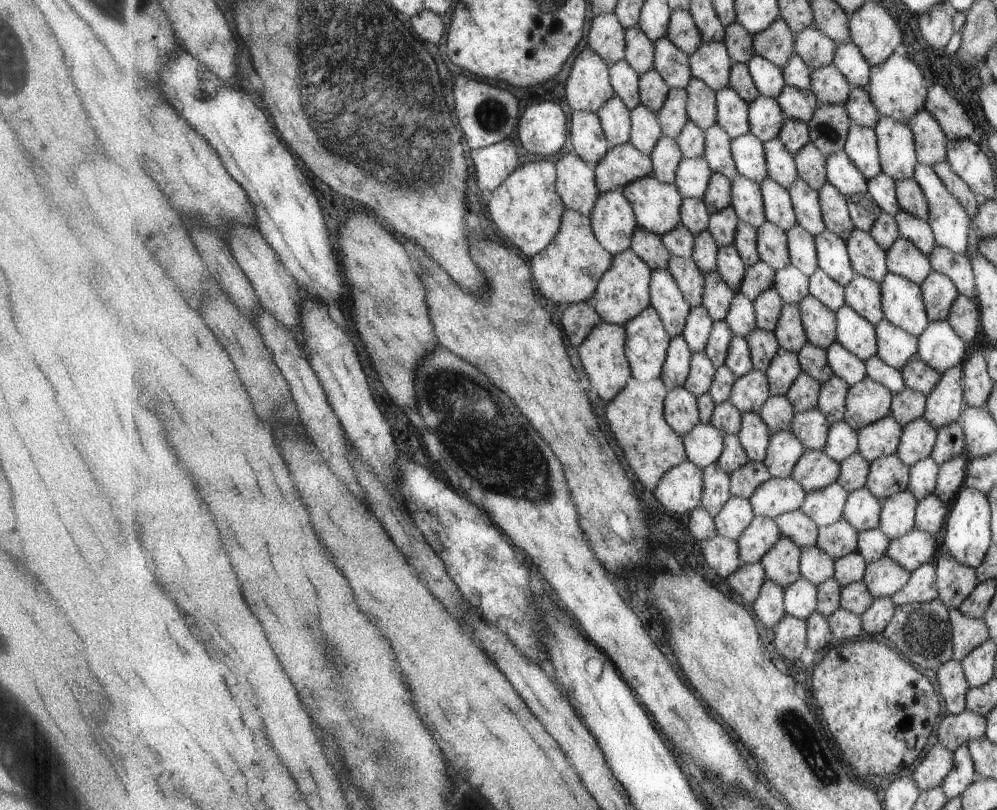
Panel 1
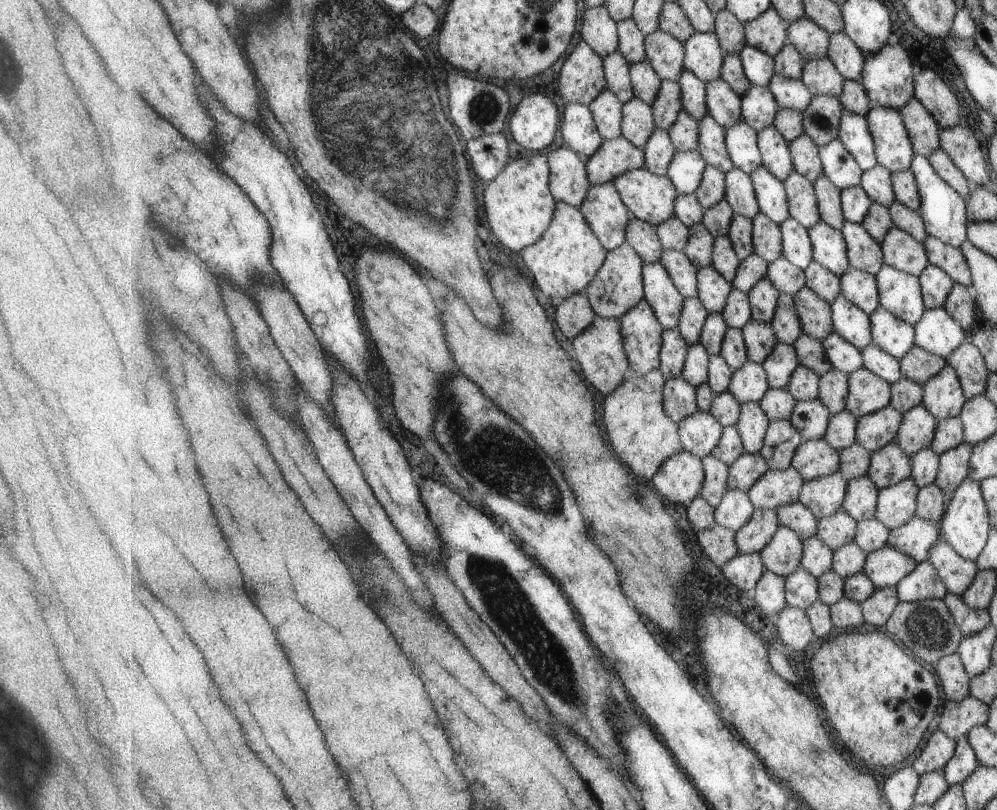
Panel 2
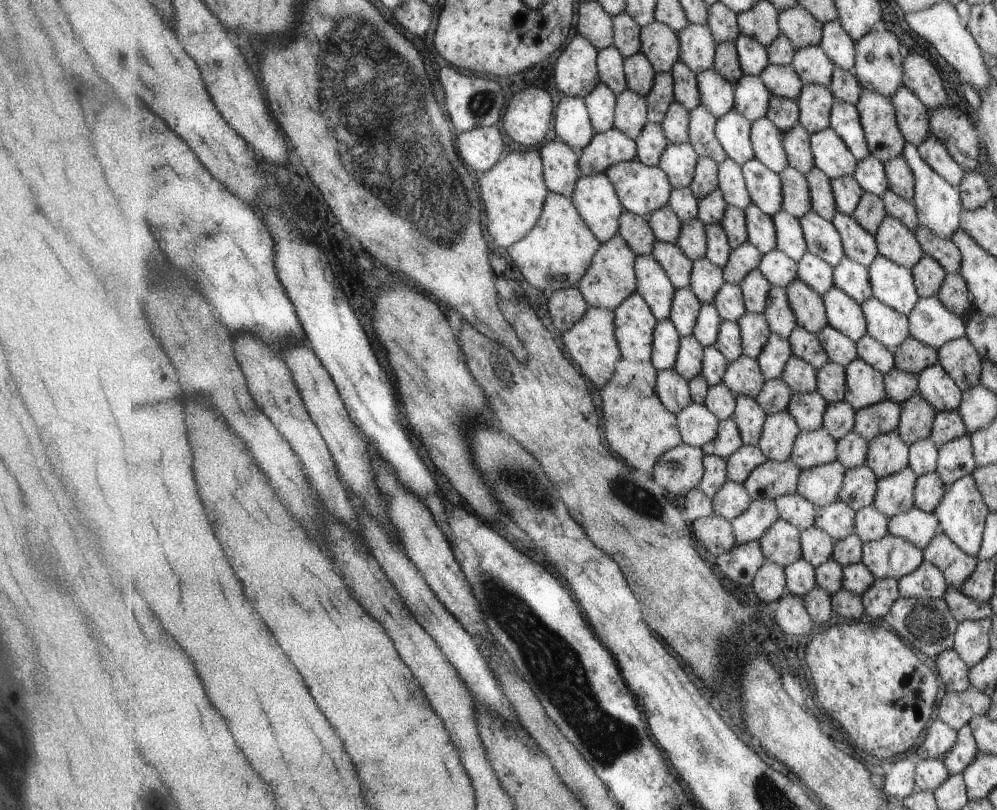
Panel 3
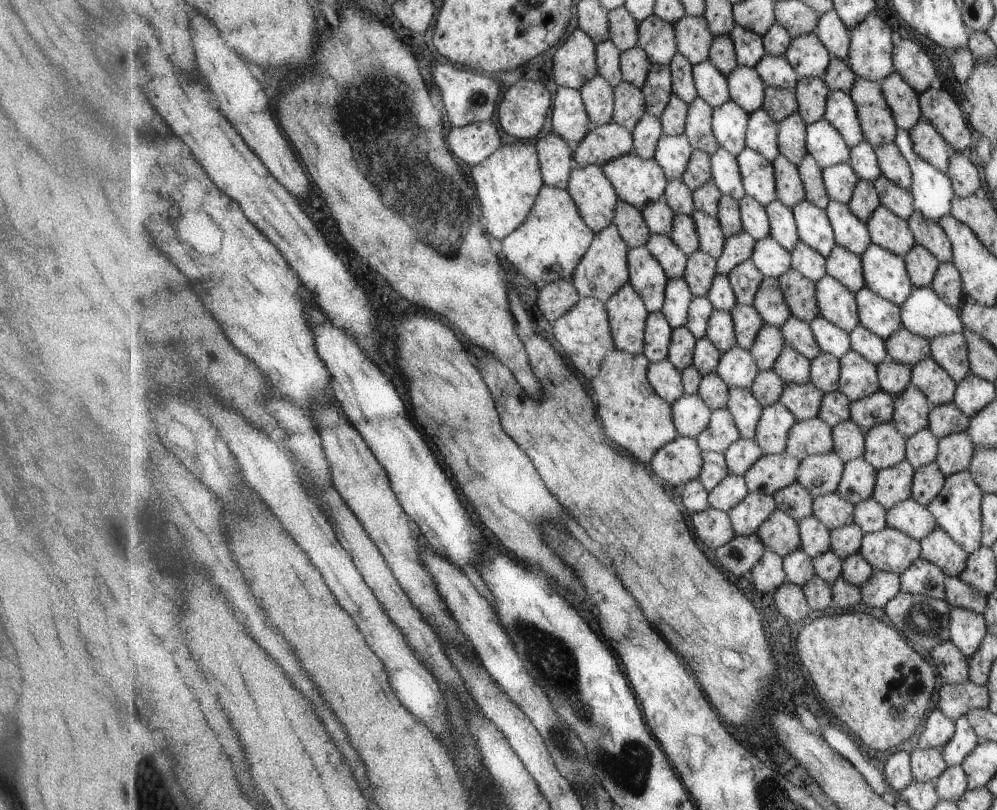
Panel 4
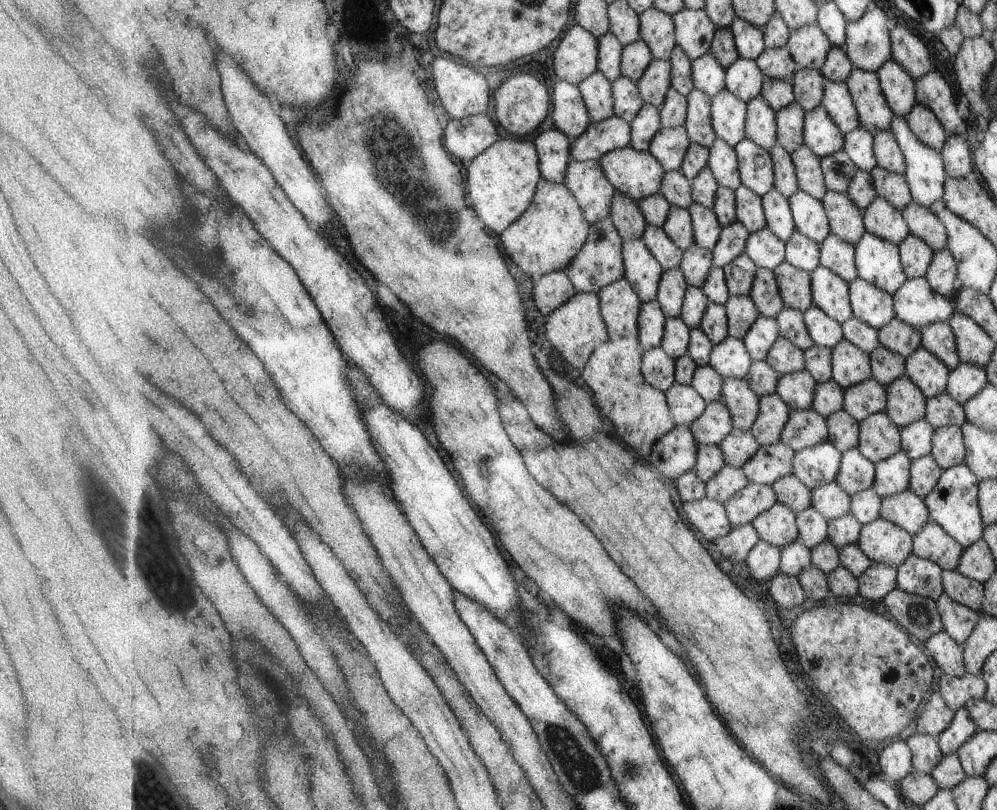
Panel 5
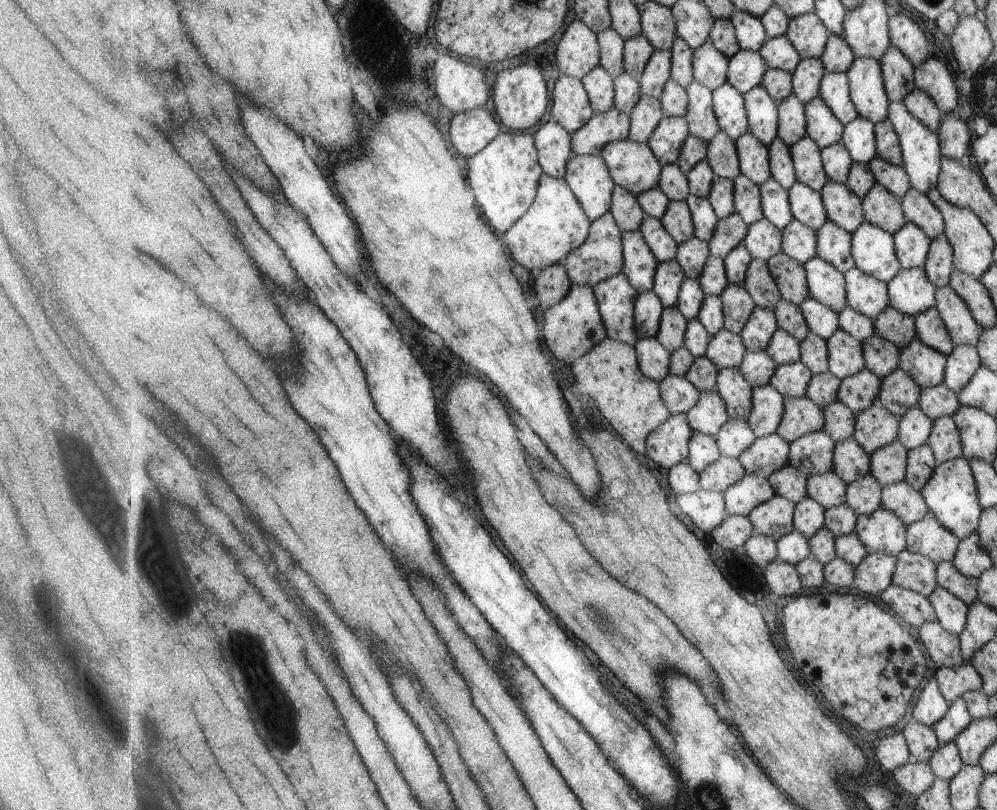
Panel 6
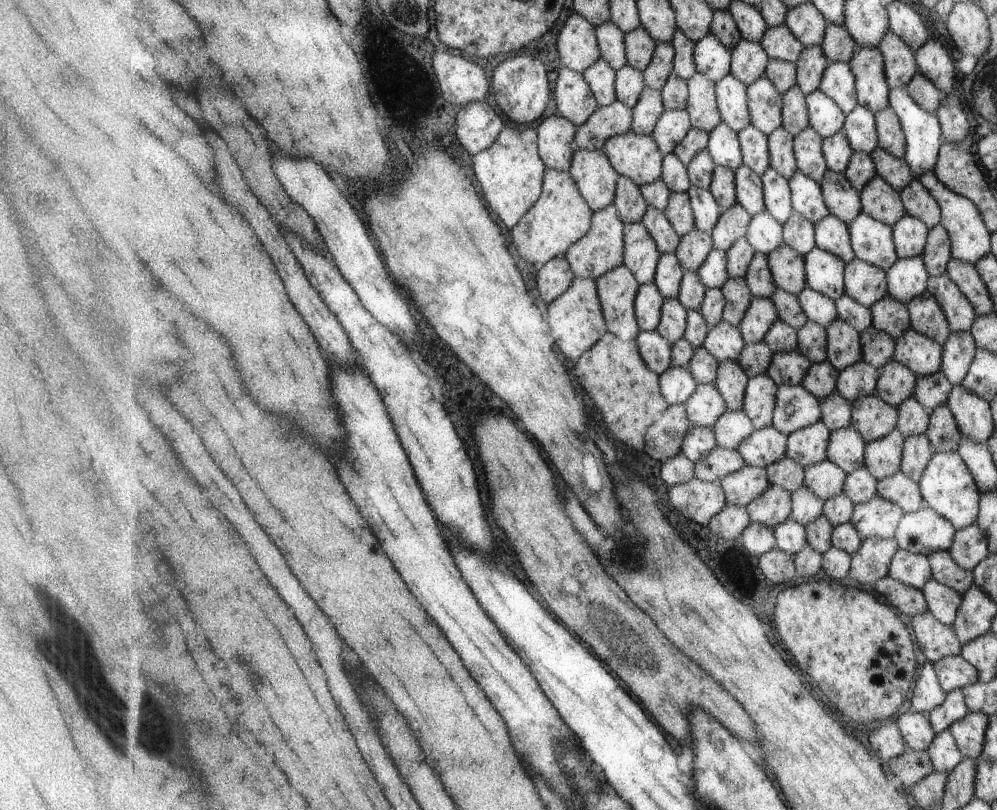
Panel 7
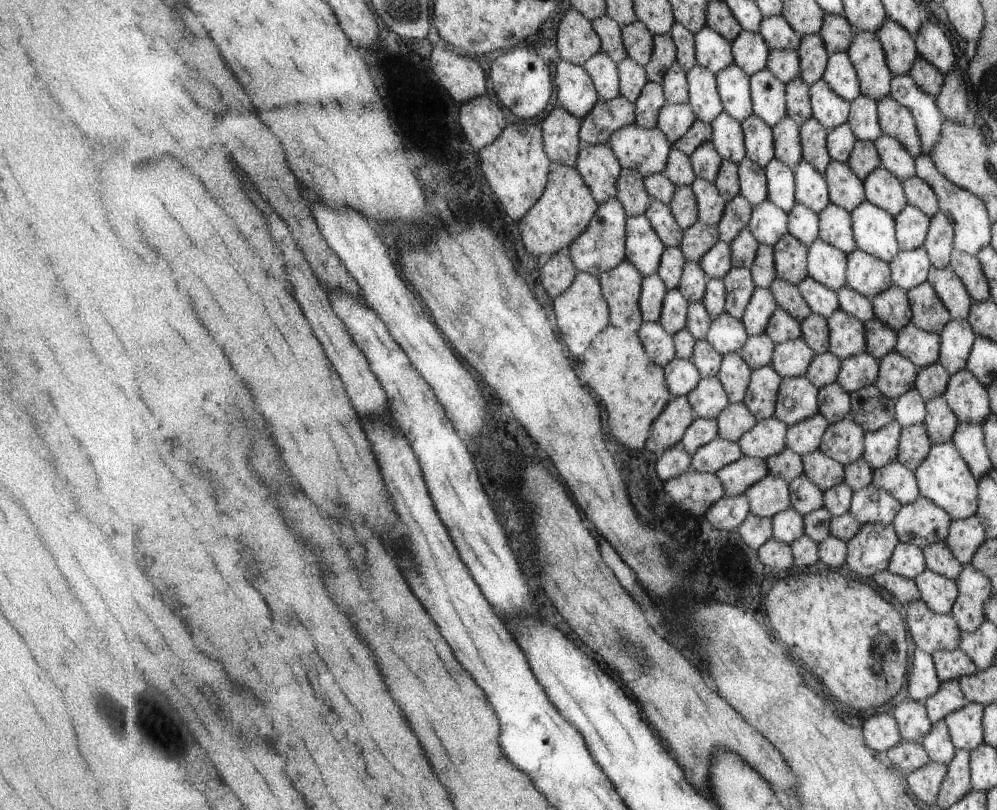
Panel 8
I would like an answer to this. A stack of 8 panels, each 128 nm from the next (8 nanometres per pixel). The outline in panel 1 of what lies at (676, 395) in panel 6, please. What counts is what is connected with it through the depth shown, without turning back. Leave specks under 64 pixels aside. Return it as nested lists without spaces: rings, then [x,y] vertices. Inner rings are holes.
[[[699,422],[687,435],[682,436],[688,460],[705,469],[717,463],[725,451],[724,432],[712,423]]]

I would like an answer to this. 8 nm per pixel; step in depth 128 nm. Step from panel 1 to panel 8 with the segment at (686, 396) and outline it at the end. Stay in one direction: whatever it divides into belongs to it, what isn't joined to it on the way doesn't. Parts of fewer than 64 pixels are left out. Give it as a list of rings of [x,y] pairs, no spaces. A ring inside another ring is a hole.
[[[644,322],[638,332],[650,358],[661,367],[667,366],[676,358],[674,336],[661,324]]]

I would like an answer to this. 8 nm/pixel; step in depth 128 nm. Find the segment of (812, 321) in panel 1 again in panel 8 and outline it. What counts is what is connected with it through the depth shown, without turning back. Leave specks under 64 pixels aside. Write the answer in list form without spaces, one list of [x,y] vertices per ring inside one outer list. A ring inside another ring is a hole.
[[[787,232],[774,248],[778,277],[797,286],[802,284],[802,281],[808,278],[810,248],[791,232]]]

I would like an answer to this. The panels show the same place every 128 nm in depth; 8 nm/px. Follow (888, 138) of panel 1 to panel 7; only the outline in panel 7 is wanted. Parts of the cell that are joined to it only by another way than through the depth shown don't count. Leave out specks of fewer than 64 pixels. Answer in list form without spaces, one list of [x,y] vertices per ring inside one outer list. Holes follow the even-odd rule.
[[[860,47],[850,66],[856,78],[858,105],[869,108],[873,113],[890,107],[891,88],[887,82],[883,54],[878,48]]]

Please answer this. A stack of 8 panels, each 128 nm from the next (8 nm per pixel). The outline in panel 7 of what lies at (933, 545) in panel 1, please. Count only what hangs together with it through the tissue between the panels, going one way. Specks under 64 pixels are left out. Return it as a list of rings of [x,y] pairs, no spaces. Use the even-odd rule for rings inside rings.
[[[903,471],[878,480],[878,492],[885,500],[898,504],[906,513],[917,512],[927,506],[920,483]]]

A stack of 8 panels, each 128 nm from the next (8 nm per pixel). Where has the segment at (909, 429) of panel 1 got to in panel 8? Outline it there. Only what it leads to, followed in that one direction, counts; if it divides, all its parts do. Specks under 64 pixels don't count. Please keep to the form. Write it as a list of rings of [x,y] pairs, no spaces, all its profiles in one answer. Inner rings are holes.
[[[893,350],[880,361],[880,376],[874,383],[882,394],[897,402],[915,388],[920,367]]]

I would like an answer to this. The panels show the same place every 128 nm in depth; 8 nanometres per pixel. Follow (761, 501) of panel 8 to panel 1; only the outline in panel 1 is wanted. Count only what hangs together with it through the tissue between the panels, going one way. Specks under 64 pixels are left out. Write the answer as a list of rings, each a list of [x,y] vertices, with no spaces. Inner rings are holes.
[[[782,536],[775,547],[760,561],[766,571],[766,579],[783,589],[791,587],[802,577],[800,564],[803,548],[787,536]]]

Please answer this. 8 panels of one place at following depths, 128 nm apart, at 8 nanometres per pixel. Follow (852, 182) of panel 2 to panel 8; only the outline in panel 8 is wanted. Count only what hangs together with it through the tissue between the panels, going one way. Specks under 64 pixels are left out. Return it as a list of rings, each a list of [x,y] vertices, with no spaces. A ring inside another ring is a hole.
[[[824,80],[810,86],[813,117],[830,131],[845,125],[850,118],[852,102],[844,100]]]

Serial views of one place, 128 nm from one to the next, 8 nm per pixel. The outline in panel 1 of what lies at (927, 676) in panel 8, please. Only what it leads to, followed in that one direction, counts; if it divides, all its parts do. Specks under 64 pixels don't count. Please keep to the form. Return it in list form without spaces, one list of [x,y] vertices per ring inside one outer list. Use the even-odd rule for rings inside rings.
[[[937,742],[931,748],[923,762],[912,773],[913,778],[922,791],[939,787],[954,770],[955,756],[948,748]]]

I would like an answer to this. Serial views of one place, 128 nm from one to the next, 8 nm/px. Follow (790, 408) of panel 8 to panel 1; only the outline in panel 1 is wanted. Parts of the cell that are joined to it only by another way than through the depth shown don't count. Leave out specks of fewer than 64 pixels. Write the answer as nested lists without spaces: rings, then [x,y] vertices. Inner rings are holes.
[[[806,449],[792,478],[809,492],[829,487],[838,481],[840,472],[841,463],[830,458],[824,450]]]

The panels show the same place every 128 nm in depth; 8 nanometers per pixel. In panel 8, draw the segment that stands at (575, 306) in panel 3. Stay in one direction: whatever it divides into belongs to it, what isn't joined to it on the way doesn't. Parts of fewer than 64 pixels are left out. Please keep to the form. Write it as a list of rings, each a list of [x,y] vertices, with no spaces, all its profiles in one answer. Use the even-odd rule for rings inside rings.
[[[564,248],[543,265],[541,282],[545,286],[545,292],[549,292],[554,299],[571,288],[577,275],[578,268],[575,261],[571,260],[570,248]]]

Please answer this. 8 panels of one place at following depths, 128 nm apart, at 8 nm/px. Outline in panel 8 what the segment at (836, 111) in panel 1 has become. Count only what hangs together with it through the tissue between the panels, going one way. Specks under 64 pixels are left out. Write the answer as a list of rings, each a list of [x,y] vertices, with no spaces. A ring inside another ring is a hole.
[[[820,34],[803,37],[797,52],[800,55],[800,76],[803,80],[810,86],[822,80],[831,55]]]

